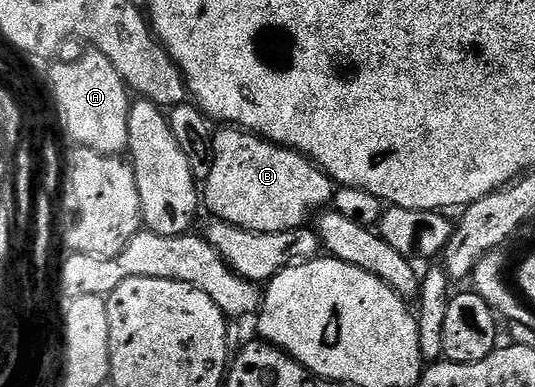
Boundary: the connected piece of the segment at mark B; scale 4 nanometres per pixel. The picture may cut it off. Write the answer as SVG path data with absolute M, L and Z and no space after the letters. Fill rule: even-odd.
M231 125L220 130L217 130L212 137L210 177L202 183L202 203L206 211L208 207L209 216L212 219L221 219L247 231L282 233L305 226L317 212L327 208L333 202L332 178L311 159L300 155L290 147L279 147L276 143L262 139L251 131L237 129Z

